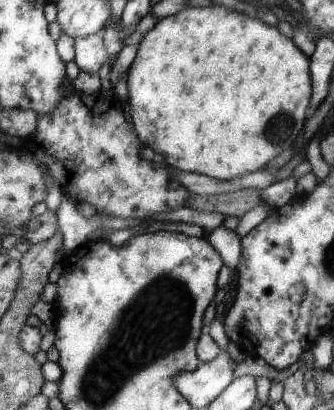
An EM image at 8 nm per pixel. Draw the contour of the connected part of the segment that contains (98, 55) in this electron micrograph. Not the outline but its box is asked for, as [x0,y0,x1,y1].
[74,32,107,74]

